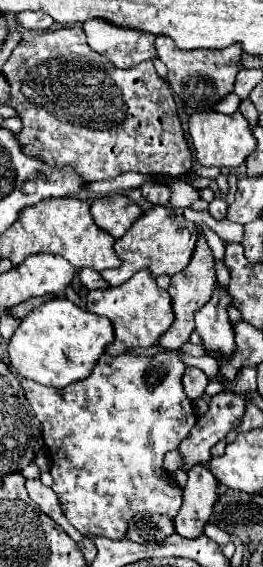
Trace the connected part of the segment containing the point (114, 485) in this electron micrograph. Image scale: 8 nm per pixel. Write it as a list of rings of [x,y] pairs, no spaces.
[[[157,353],[153,357],[143,357],[143,355],[121,355],[121,357],[111,357],[111,355],[101,355],[97,367],[93,369],[93,377],[85,379],[85,383],[71,383],[69,387],[63,387],[63,389],[57,389],[57,387],[45,387],[37,381],[31,381],[31,379],[21,379],[21,387],[25,389],[25,397],[27,401],[31,403],[37,419],[41,421],[43,425],[43,439],[45,439],[45,449],[47,449],[47,455],[49,455],[49,461],[51,461],[51,477],[53,477],[53,491],[57,493],[59,497],[59,503],[61,503],[61,509],[67,517],[67,521],[85,537],[107,537],[107,539],[127,539],[127,531],[129,531],[129,521],[137,515],[137,513],[143,513],[143,511],[151,511],[151,513],[159,513],[159,515],[165,515],[169,519],[175,519],[177,517],[177,511],[181,509],[183,505],[183,489],[165,473],[163,469],[163,457],[167,451],[175,449],[187,435],[189,431],[193,429],[193,425],[197,423],[197,413],[195,413],[195,407],[193,407],[193,401],[187,397],[185,389],[183,389],[183,373],[185,373],[185,365],[173,355],[173,353]]]

